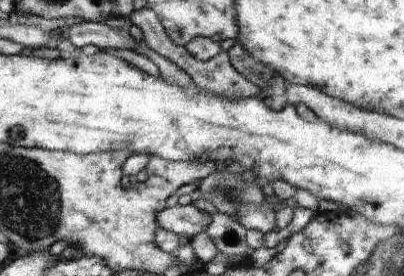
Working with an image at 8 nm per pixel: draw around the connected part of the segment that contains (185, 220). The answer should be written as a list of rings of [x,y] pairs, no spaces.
[[[173,205],[162,210],[156,218],[158,228],[170,230],[182,239],[191,241],[199,233],[207,230],[212,218],[209,214],[197,209],[195,205]]]

